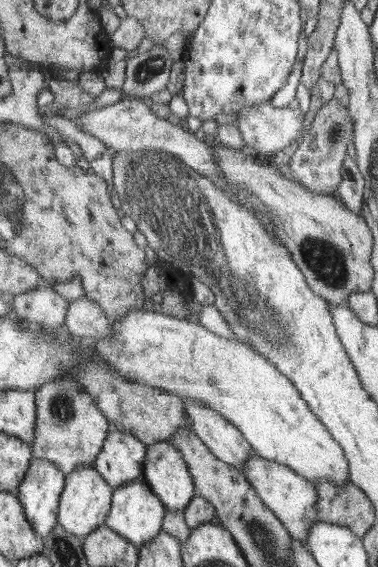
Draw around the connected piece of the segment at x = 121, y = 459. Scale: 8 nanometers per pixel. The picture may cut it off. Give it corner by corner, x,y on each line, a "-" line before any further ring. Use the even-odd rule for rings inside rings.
114,428
97,457
95,467
116,489
143,476
147,454
148,445
142,440

